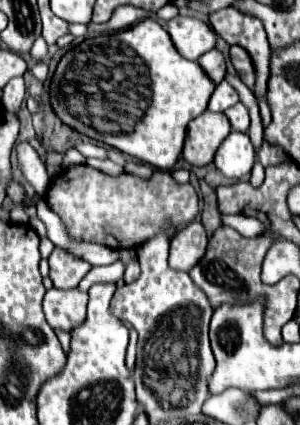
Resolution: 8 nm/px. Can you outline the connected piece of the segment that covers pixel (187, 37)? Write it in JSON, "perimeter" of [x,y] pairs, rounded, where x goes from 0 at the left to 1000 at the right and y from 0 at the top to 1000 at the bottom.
{"perimeter":[[[587,38],[553,56],[553,71],[587,118],[627,141],[660,141],[673,127],[720,108],[720,75],[700,56],[660,42]]]}

